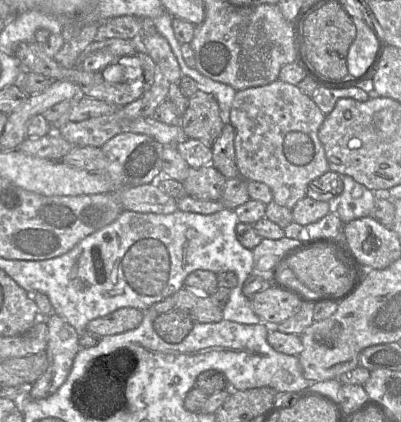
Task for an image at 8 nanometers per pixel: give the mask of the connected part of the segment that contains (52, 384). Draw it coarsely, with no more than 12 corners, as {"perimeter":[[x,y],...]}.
{"perimeter":[[53,313],[46,320],[48,366],[29,387],[44,399],[67,379],[78,331]]}

